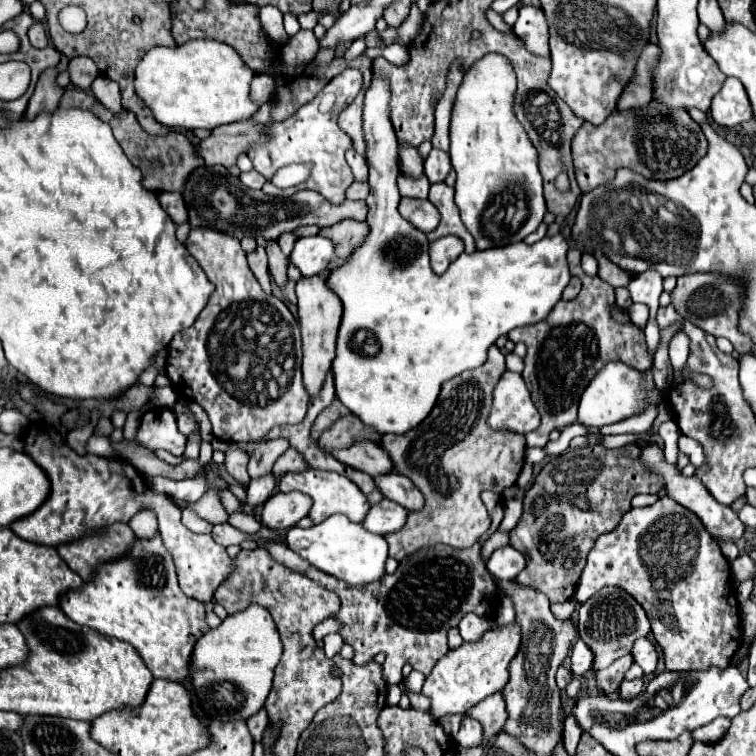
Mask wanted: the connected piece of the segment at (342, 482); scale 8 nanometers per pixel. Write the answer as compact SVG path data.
M308 467L306 471L300 473L286 473L280 477L278 481L278 489L288 493L288 491L300 491L304 495L308 495L312 499L312 507L308 511L308 517L312 519L312 523L322 523L324 519L328 519L334 513L342 513L348 519L352 519L354 523L362 523L368 515L370 503L366 499L366 495L344 475L332 473L332 471L322 471L322 469L312 469Z

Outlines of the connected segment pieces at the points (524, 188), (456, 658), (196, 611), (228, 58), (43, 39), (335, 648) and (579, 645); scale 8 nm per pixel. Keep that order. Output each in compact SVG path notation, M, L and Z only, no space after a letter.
M488 53L474 61L464 75L462 85L452 107L450 121L450 157L452 167L458 175L456 179L456 205L462 215L462 223L474 237L476 249L504 247L522 241L530 235L546 213L546 203L542 195L542 175L538 169L538 151L532 147L524 127L514 115L514 93L516 93L516 73L512 63L500 53Z
M504 625L486 631L486 635L478 643L464 643L462 647L450 651L444 655L432 673L426 677L422 695L430 699L428 711L434 719L442 719L446 715L466 713L470 707L486 699L488 695L502 691L508 683L508 663L518 653L520 647L520 635L518 625Z
M160 535L150 541L136 539L132 549L118 561L110 561L98 567L94 581L84 583L82 589L70 591L60 599L60 609L78 625L86 625L102 635L116 637L126 641L138 649L146 667L152 671L154 679L168 679L168 681L184 681L190 677L190 659L194 651L194 643L210 629L206 623L206 609L196 599L190 599L178 587L174 561L170 561L170 553L162 547Z
M194 39L176 47L152 47L136 67L136 93L152 109L156 121L168 127L182 127L186 131L194 129L216 129L220 125L246 121L258 111L258 103L250 99L250 83L254 71L242 61L240 53L220 41Z
M36 21L36 23L30 27L28 37L30 37L30 43L32 43L36 49L44 49L44 47L50 45L50 39L48 39L48 35L46 35L46 27L44 27L44 23L40 23L40 21Z
M330 633L324 637L324 653L328 659L338 655L340 647L342 647L342 637L338 633Z
M578 639L572 647L572 653L570 653L570 669L572 673L578 677L578 675L584 675L586 671L592 669L592 663L594 663L594 653L590 651L590 647Z

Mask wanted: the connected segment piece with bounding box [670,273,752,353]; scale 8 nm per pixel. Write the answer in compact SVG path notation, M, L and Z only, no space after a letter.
M694 273L684 275L678 279L672 295L672 305L678 315L682 315L686 321L694 323L696 327L704 329L706 333L714 337L726 337L734 345L738 353L746 353L752 349L752 343L746 335L738 331L738 311L742 305L742 289L736 279L724 277L724 275L710 275L710 273Z

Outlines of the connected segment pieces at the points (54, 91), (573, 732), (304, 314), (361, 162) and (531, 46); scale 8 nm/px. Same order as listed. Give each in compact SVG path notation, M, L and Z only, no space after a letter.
M48 67L46 71L42 71L42 75L36 83L36 91L28 103L26 113L24 113L26 121L34 119L40 111L52 111L58 107L58 103L64 95L64 87L60 87L56 83L56 75L58 75L56 67Z
M572 715L566 717L566 721L564 721L564 747L566 747L568 755L576 753L576 745L580 741L580 735L582 735L582 729L578 727L576 719Z
M302 277L296 283L296 295L298 295L298 323L302 329L302 375L304 375L304 387L312 397L318 395L318 391L324 385L326 373L330 371L330 365L334 361L334 349L336 349L336 335L338 335L338 323L342 317L342 303L338 297L332 295L330 287L326 287L324 277Z
M354 149L346 153L346 161L352 169L352 175L356 181L366 181L368 179L368 165L366 165L366 159L362 155L358 155Z
M522 5L518 21L514 23L514 33L524 41L530 53L550 59L546 17L542 15L542 9L532 7L532 5Z

